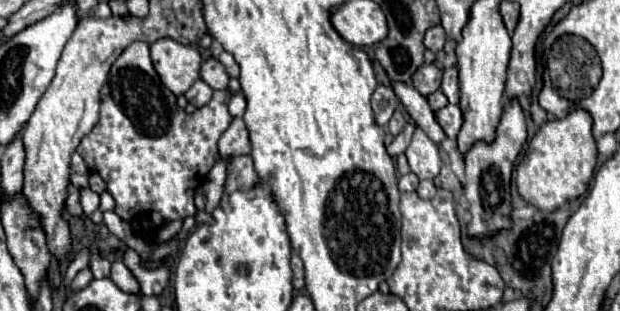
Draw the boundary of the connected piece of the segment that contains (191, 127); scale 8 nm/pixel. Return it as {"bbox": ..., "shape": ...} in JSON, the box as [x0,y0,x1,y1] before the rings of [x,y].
{"bbox":[76,41,232,247],"shape":[[[136,41],[122,51],[122,55],[112,65],[110,79],[104,83],[100,95],[100,121],[82,139],[76,151],[82,155],[88,169],[104,179],[106,191],[116,201],[114,213],[134,231],[138,231],[150,243],[150,247],[158,247],[158,243],[152,239],[152,229],[198,213],[194,205],[194,191],[214,167],[214,163],[222,159],[216,143],[232,123],[232,115],[228,113],[228,101],[232,95],[230,91],[214,91],[210,103],[188,115],[178,107],[176,95],[162,85],[158,73],[152,67],[148,43],[144,41]]]}

